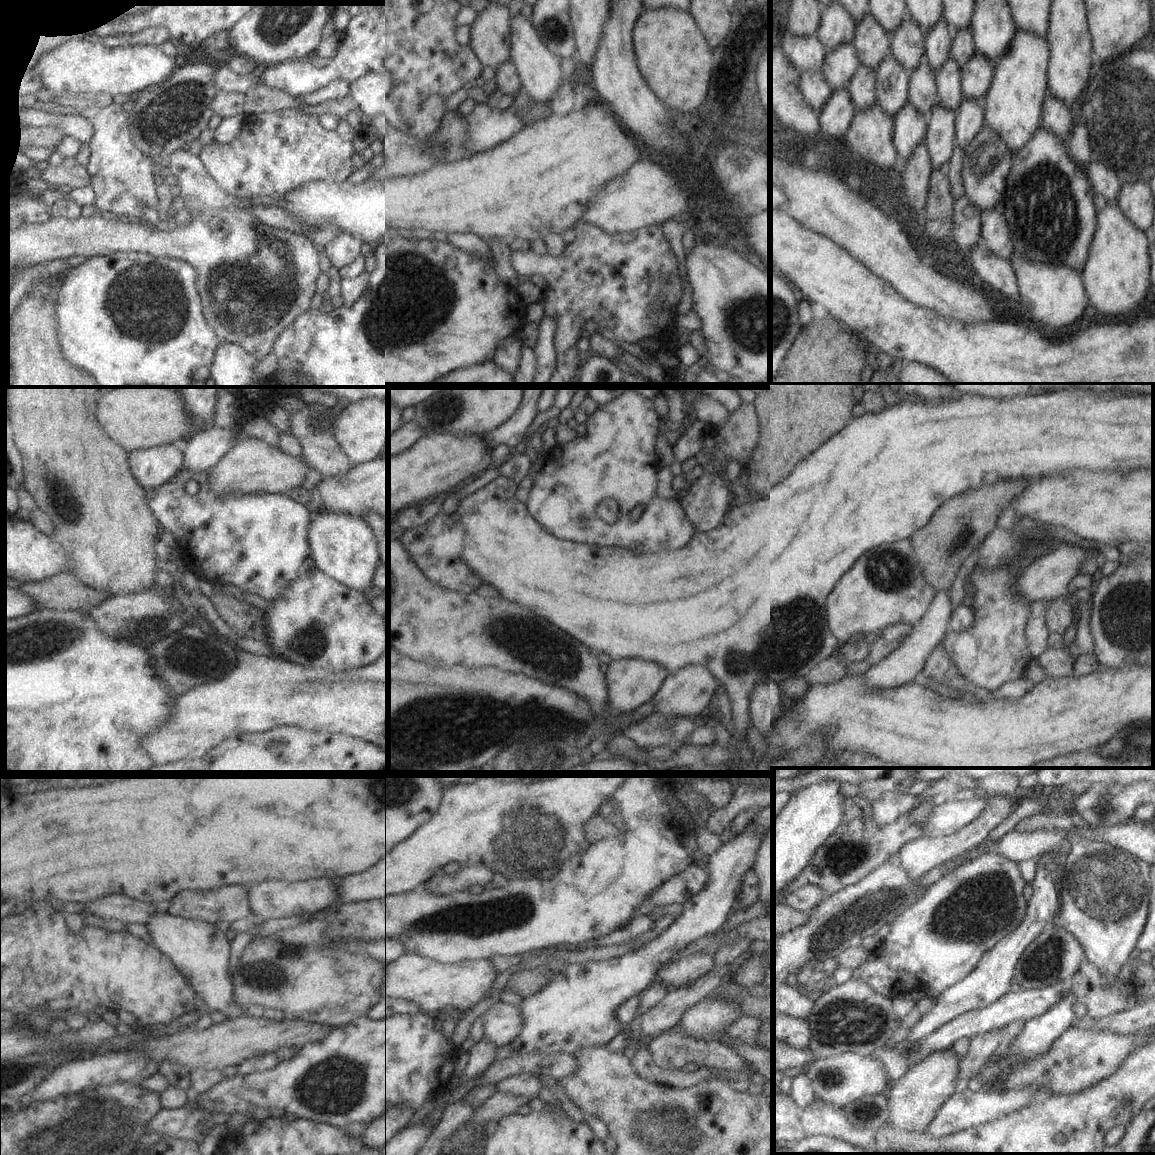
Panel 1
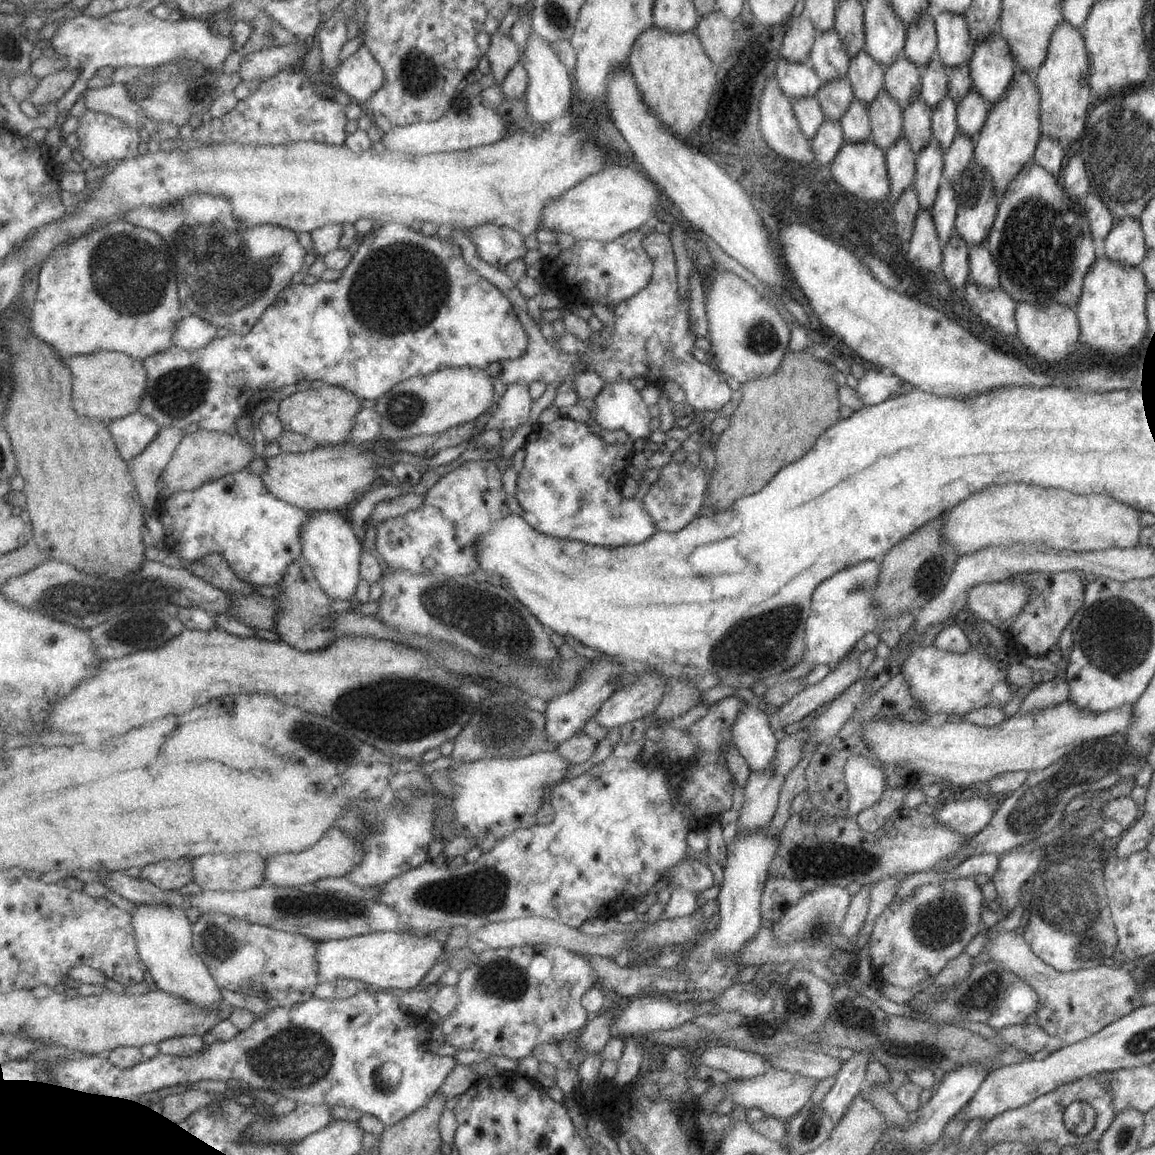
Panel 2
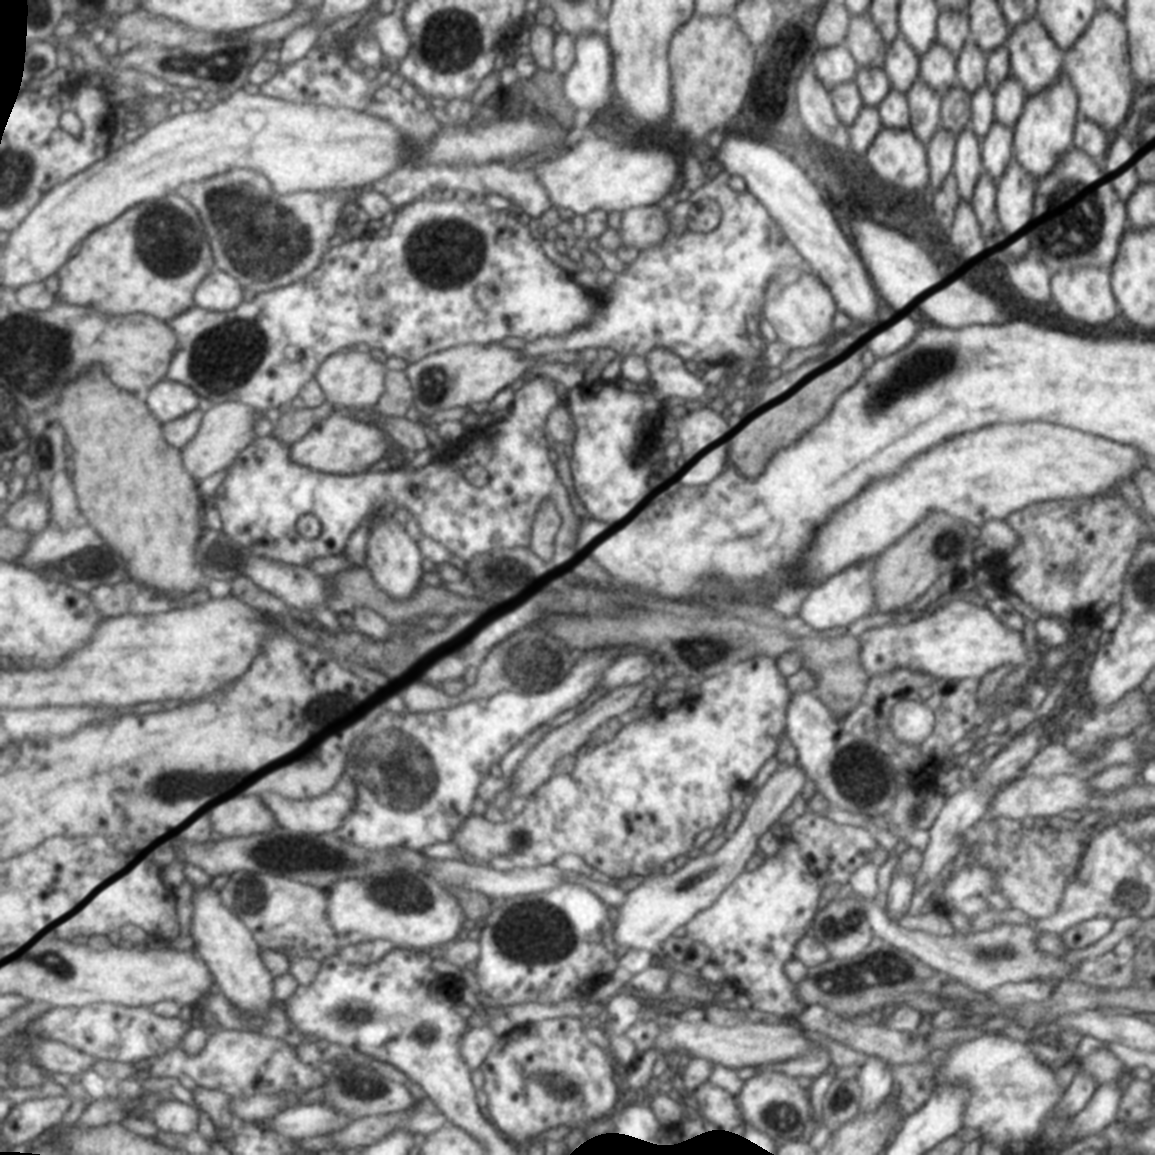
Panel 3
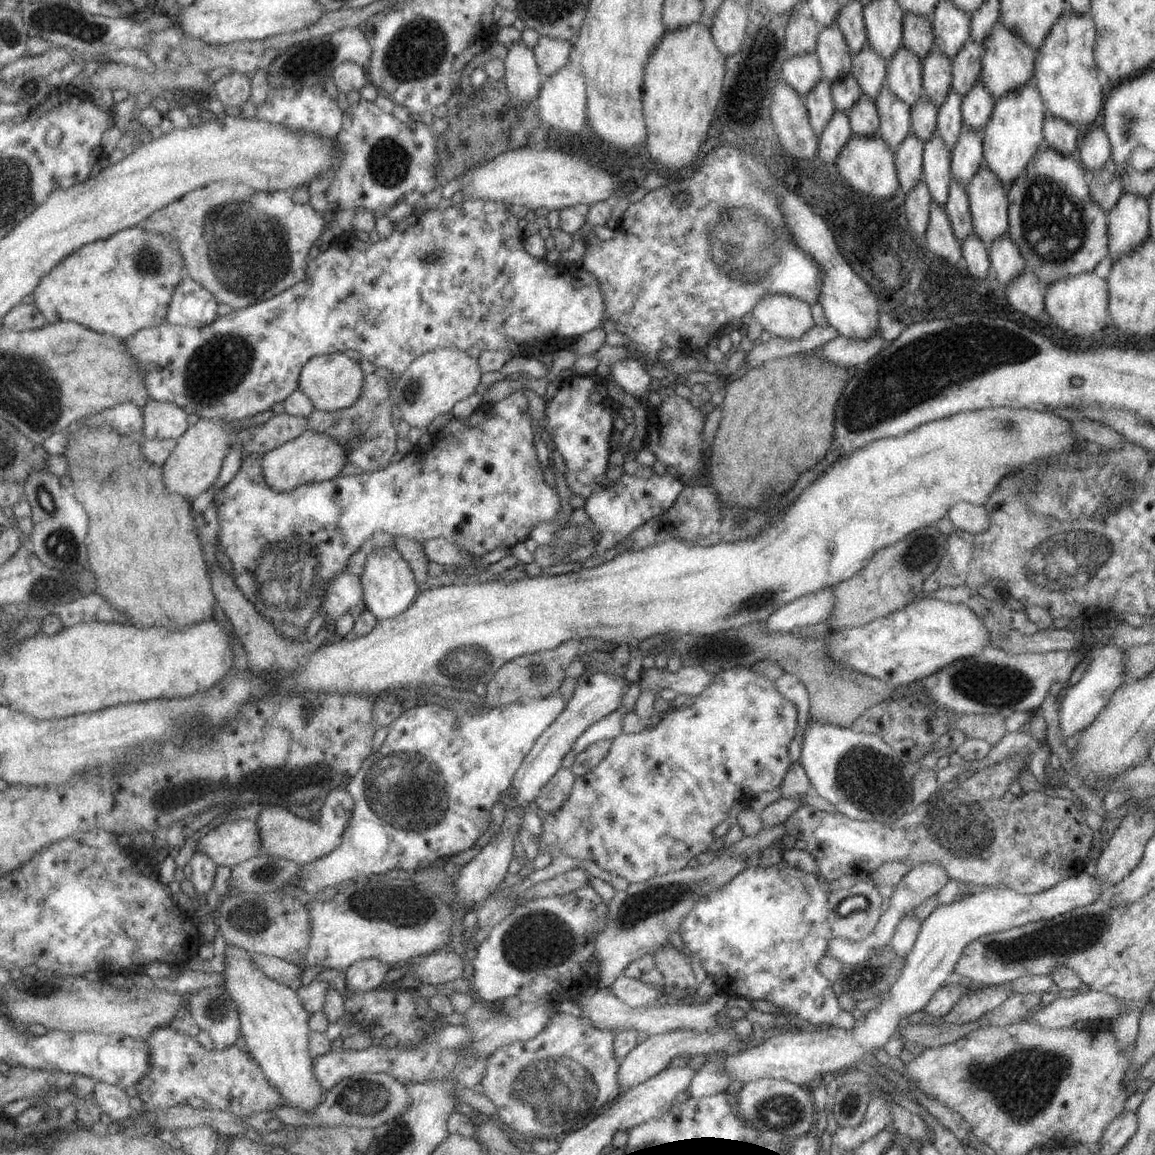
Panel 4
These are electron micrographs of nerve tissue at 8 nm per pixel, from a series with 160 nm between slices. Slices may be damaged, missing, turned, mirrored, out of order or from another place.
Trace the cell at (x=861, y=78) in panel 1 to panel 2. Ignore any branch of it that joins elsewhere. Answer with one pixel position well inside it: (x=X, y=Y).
(x=855, y=123)

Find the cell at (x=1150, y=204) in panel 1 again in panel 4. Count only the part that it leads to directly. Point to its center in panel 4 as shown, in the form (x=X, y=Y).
(x=1128, y=223)

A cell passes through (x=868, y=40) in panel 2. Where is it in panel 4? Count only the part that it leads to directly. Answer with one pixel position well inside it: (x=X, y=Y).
(x=884, y=18)

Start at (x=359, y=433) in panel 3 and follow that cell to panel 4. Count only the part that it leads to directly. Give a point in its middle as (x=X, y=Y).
(x=315, y=458)

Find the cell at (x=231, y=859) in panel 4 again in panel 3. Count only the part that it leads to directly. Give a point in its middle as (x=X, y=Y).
(x=248, y=816)

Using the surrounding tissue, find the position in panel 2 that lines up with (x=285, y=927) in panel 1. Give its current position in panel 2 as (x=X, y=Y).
(x=249, y=899)

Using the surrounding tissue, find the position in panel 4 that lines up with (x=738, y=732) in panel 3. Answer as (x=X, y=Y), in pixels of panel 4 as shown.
(x=741, y=732)

